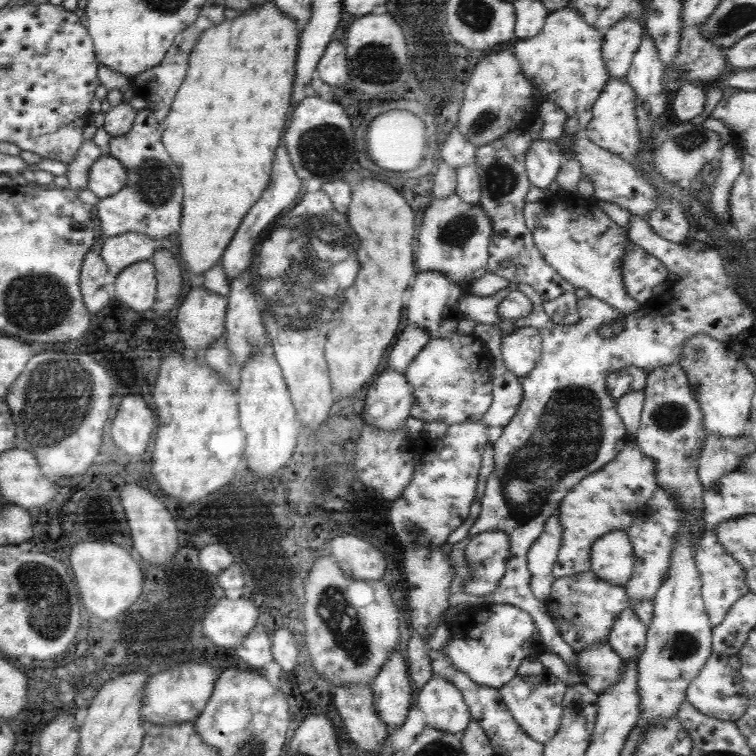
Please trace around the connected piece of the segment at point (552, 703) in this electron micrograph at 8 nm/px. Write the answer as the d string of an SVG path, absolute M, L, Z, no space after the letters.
M548 671L537 675L517 674L508 684L499 690L499 696L511 712L514 721L530 736L542 744L551 740L558 731L562 717L562 702L567 684Z

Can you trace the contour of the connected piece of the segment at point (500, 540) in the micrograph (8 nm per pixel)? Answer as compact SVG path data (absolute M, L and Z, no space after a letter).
M494 530L475 534L468 541L464 556L472 568L472 577L466 579L464 592L476 596L494 593L506 573L510 538L502 530Z

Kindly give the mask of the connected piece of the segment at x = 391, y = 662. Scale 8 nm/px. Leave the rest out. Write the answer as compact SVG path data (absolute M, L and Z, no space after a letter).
M394 647L371 684L374 709L389 728L399 729L412 706L412 684L408 678L404 656Z

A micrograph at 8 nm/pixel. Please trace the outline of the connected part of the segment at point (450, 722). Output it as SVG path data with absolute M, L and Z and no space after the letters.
M433 674L424 684L418 705L426 715L426 724L442 732L461 734L472 720L460 690L440 675Z

